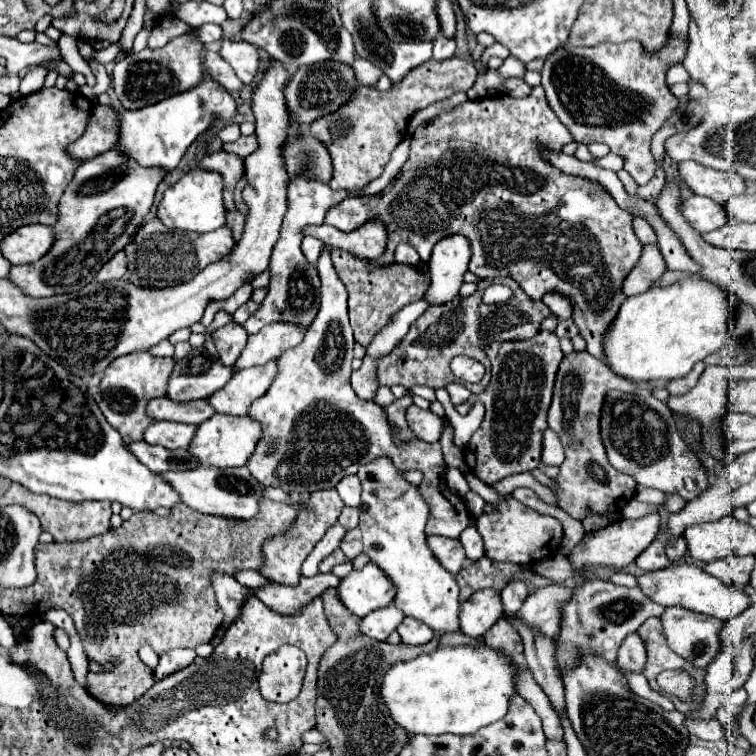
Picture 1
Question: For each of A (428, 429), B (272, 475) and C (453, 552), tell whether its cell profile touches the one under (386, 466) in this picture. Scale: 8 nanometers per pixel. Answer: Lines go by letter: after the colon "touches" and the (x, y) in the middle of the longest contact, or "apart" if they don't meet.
A: apart
B: touches (378, 457)
C: touches (438, 560)

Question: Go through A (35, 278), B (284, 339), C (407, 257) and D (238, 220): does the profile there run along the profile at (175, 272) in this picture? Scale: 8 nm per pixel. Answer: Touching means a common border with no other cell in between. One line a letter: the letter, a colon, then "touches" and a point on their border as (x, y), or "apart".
A: touches (136, 231)
B: apart
C: apart
D: touches (232, 232)

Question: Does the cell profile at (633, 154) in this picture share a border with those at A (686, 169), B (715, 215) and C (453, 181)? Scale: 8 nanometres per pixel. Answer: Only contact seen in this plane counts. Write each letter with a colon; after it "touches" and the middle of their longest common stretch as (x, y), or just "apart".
A: apart
B: apart
C: touches (555, 113)

